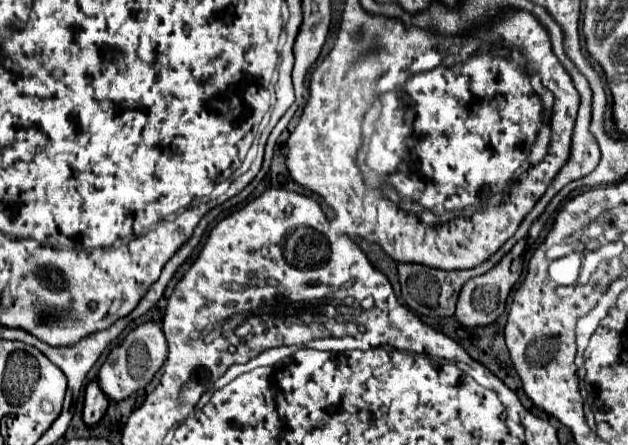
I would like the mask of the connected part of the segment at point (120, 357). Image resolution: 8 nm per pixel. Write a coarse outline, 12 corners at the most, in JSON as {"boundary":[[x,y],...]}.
{"boundary":[[148,320],[110,350],[98,374],[114,402],[144,390],[166,356]]}

